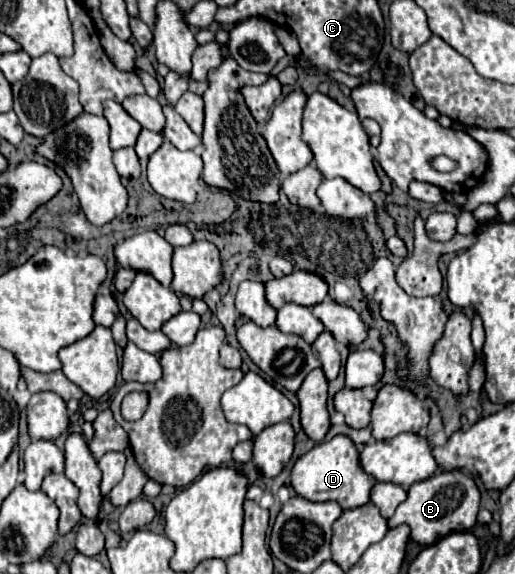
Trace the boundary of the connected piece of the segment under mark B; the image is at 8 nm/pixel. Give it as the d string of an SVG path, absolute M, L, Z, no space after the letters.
M459 470L441 472L427 480L415 482L407 490L407 500L397 508L393 518L389 518L389 528L397 528L407 524L411 528L411 540L421 546L431 546L451 532L467 532L477 522L481 494L473 482L473 478L465 476Z

